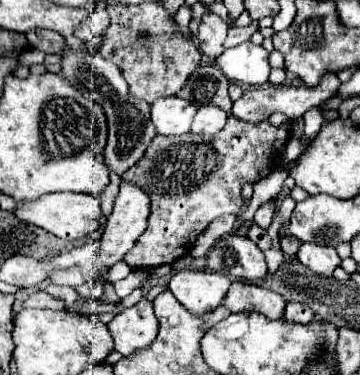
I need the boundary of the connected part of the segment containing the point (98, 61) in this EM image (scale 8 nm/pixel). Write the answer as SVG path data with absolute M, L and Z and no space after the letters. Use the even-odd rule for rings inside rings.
M75 36L65 38L65 42L69 46L69 52L61 56L61 74L65 80L69 80L73 86L77 86L77 90L87 100L99 104L105 110L107 128L109 128L107 146L103 152L105 166L111 172L123 176L123 172L127 172L133 164L137 164L143 158L151 140L157 136L157 130L155 130L151 116L149 116L151 108L145 100L131 98L129 84L125 82L121 70L113 62L105 60L99 52L87 50L87 46ZM81 62L83 62L83 66L81 66Z

